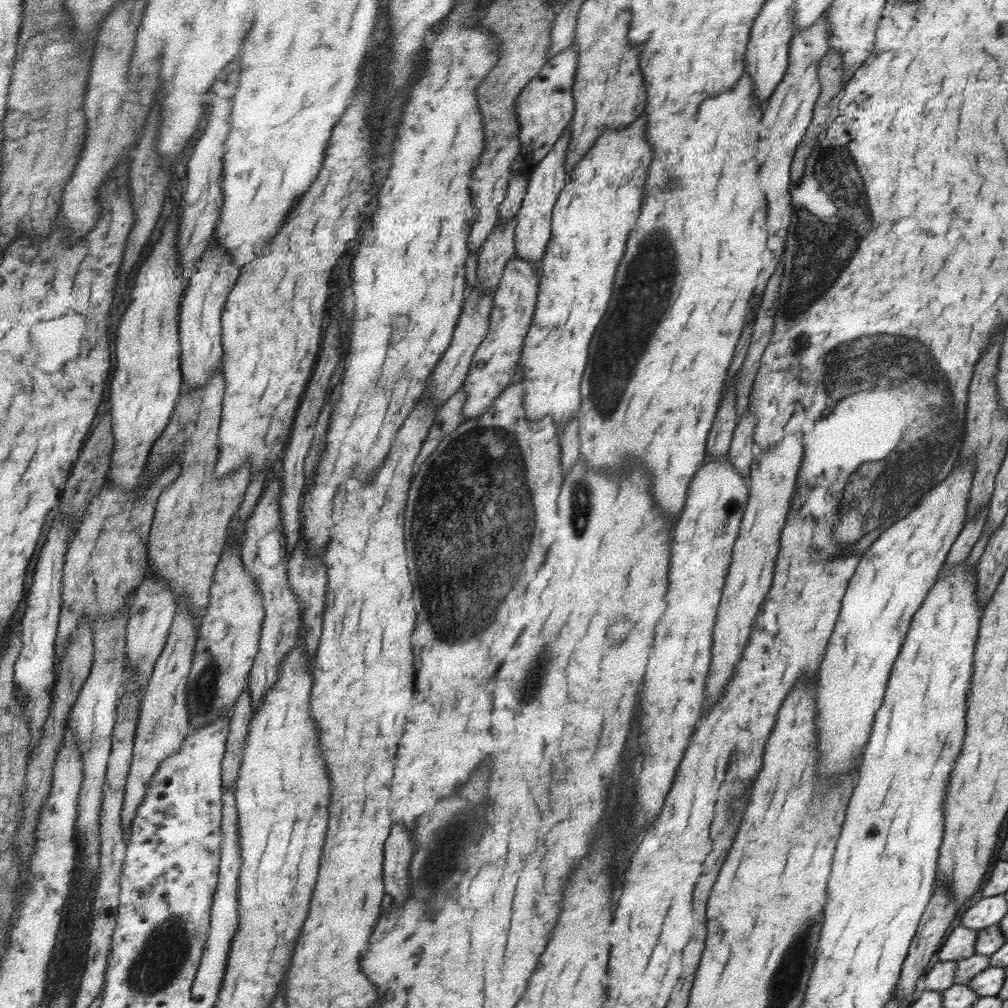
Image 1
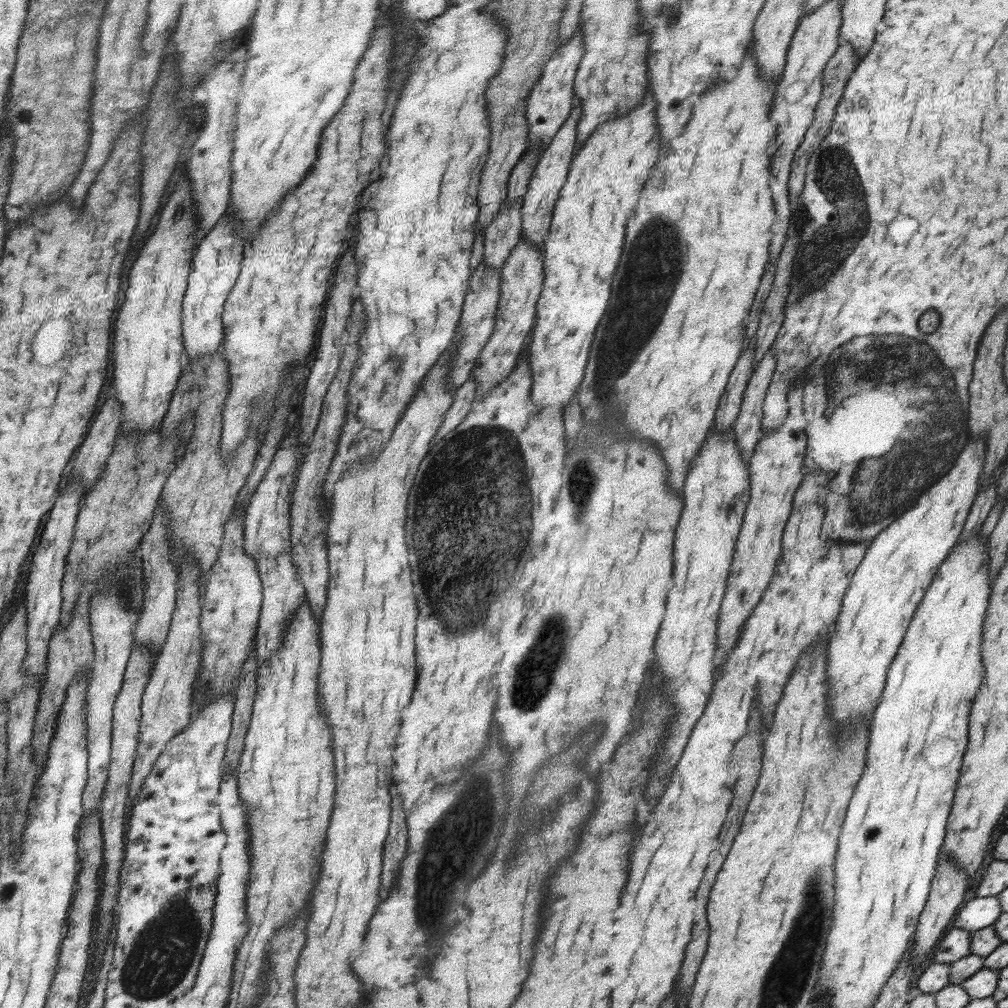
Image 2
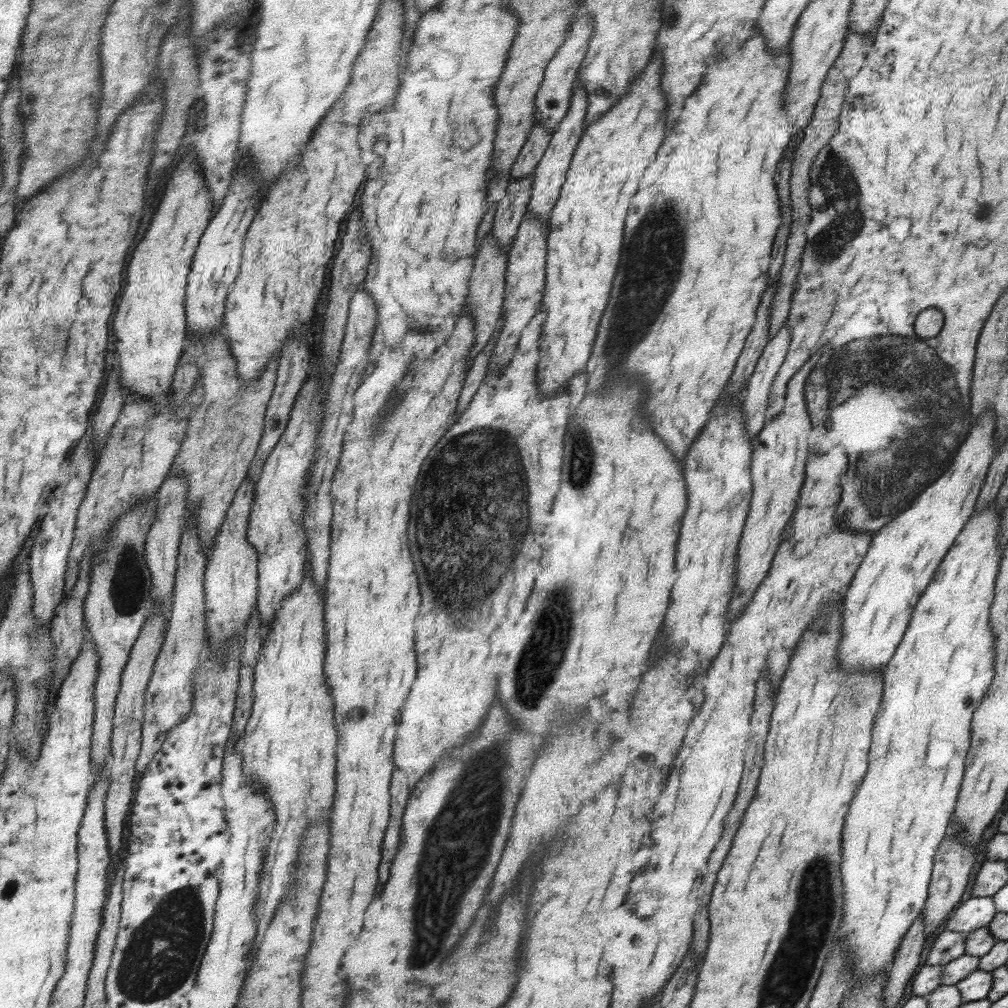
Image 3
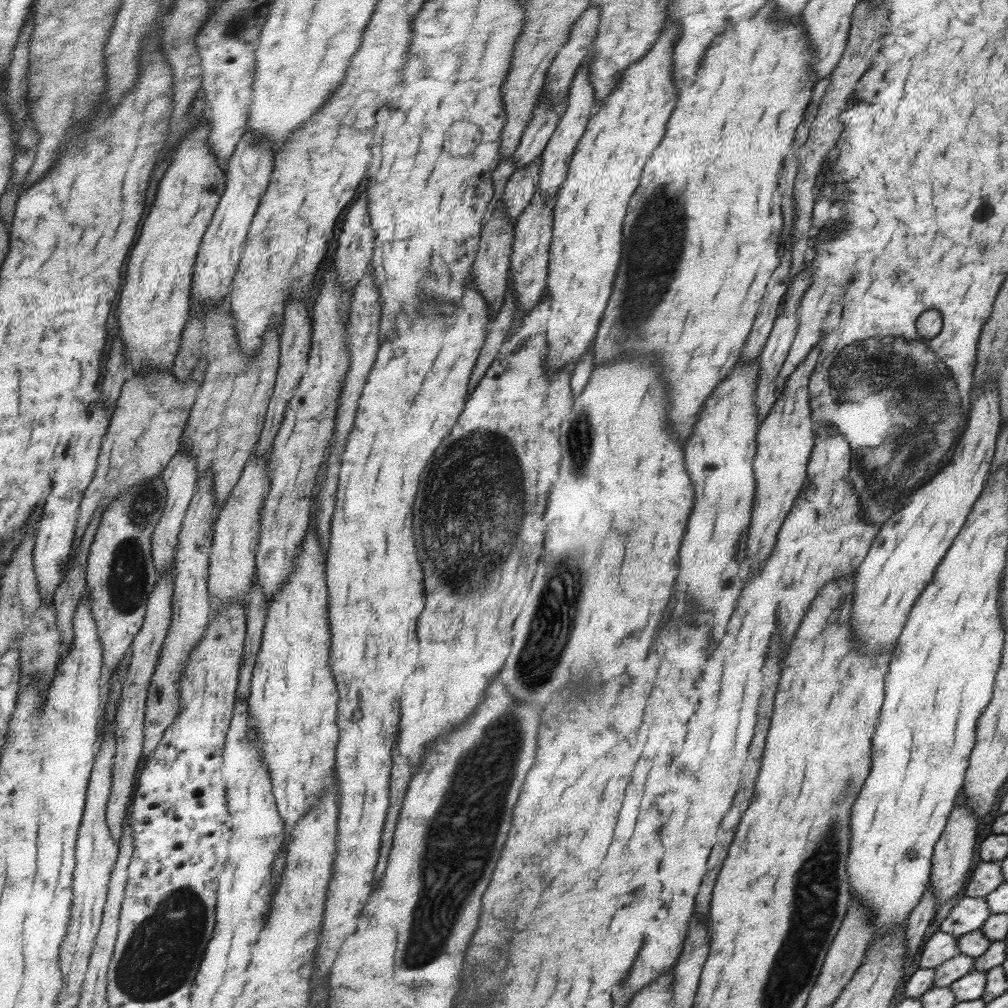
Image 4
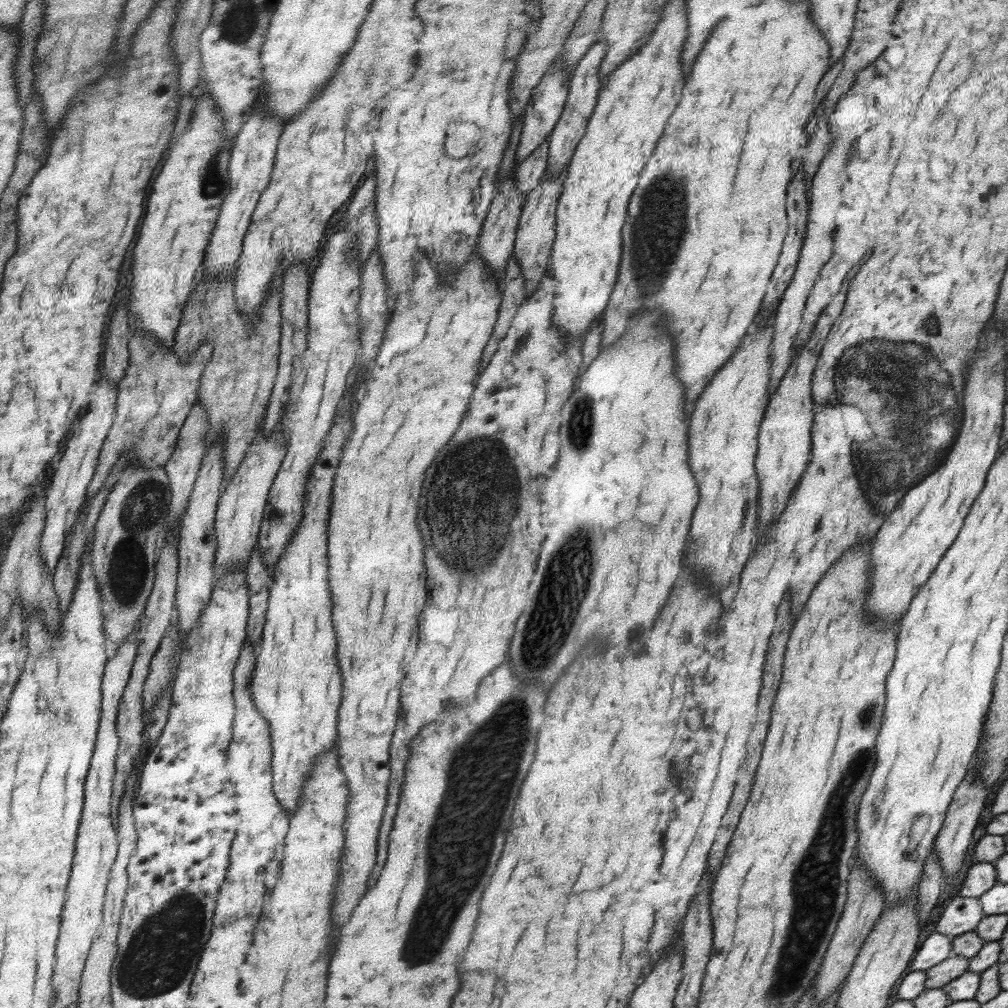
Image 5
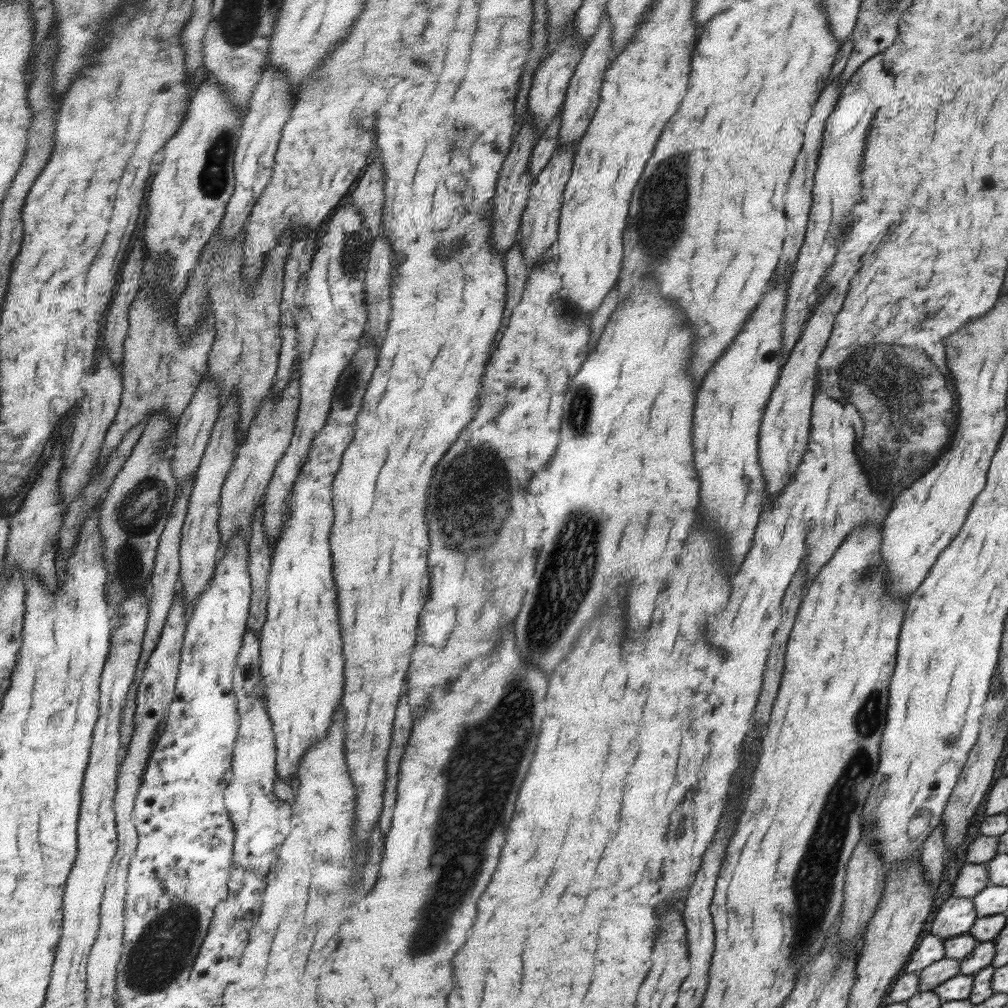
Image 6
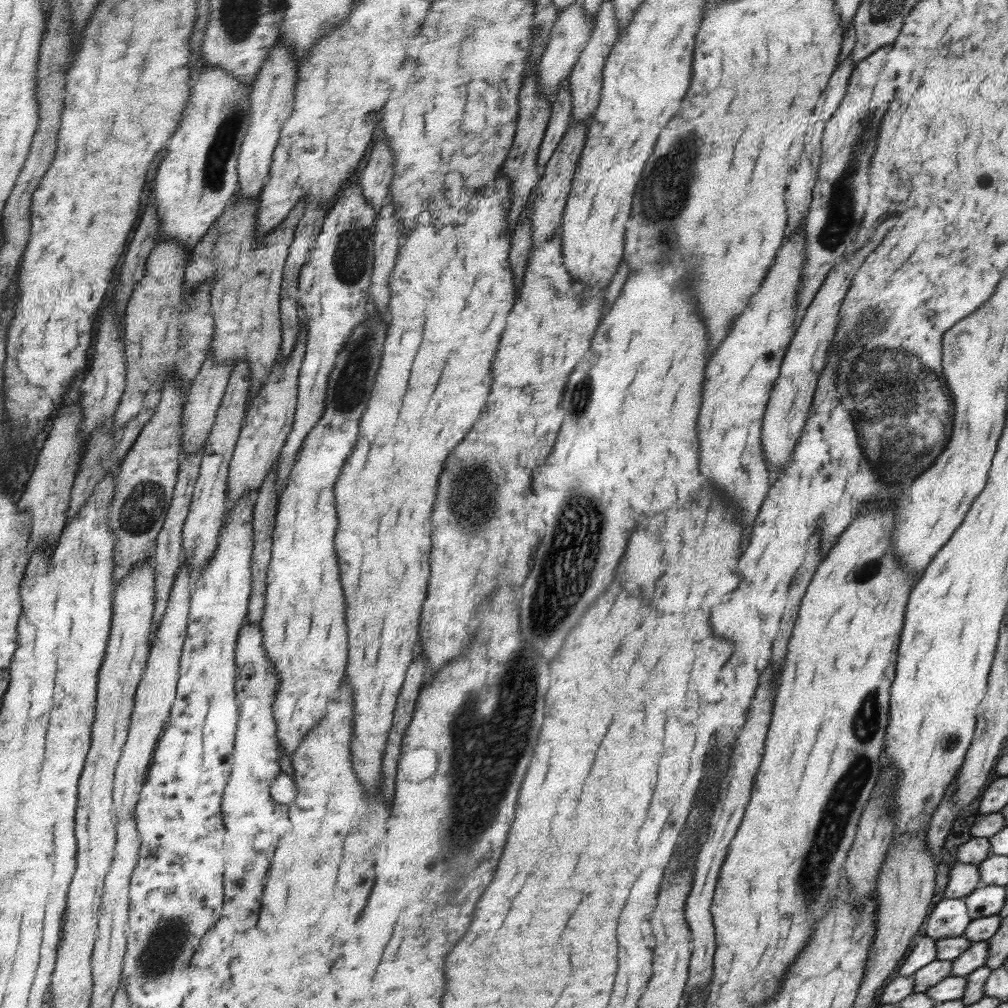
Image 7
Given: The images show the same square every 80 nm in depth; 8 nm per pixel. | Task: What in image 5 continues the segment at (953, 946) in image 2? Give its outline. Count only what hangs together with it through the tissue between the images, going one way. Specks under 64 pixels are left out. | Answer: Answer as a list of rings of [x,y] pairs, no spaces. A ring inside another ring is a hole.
[[[935,932],[928,936],[921,946],[921,949],[916,952],[910,970],[928,970],[936,964],[940,964],[946,958],[954,956],[951,945],[952,937],[944,936]]]

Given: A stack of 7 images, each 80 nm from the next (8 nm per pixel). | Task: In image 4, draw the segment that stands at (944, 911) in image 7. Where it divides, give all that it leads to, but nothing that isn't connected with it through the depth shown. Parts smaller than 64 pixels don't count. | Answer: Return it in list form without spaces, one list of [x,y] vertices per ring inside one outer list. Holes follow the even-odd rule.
[[[964,896],[958,903],[952,904],[946,919],[940,924],[939,930],[946,934],[960,936],[978,930],[991,915],[985,897],[972,898]]]

